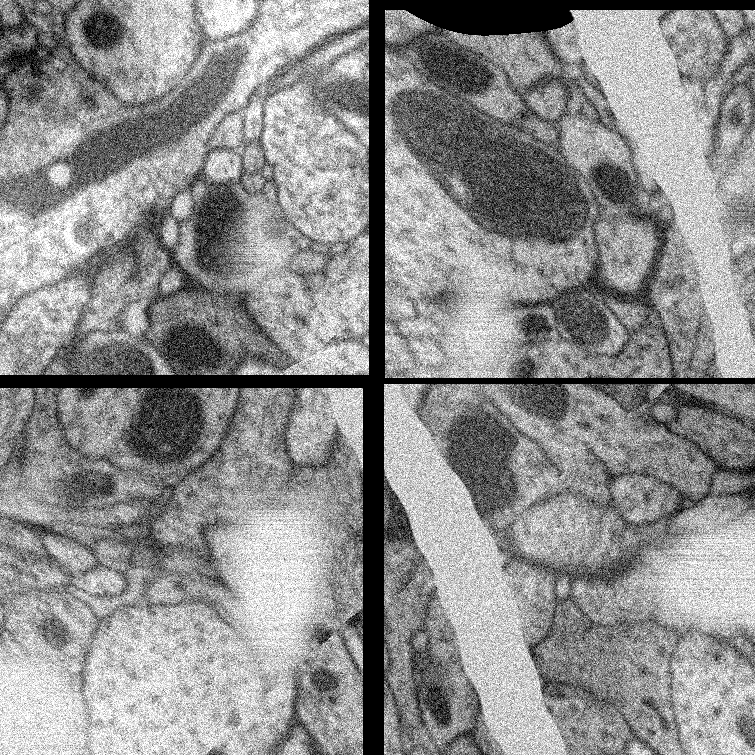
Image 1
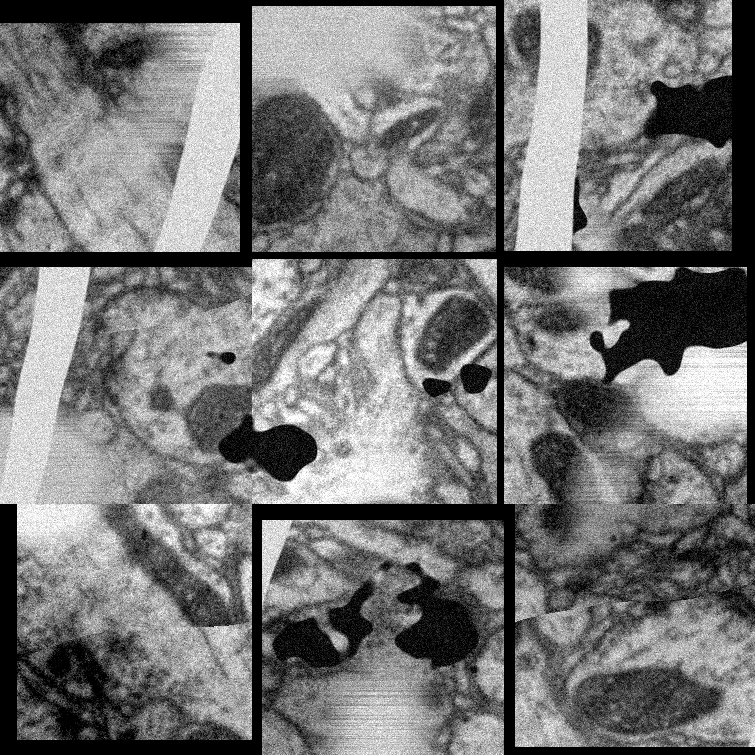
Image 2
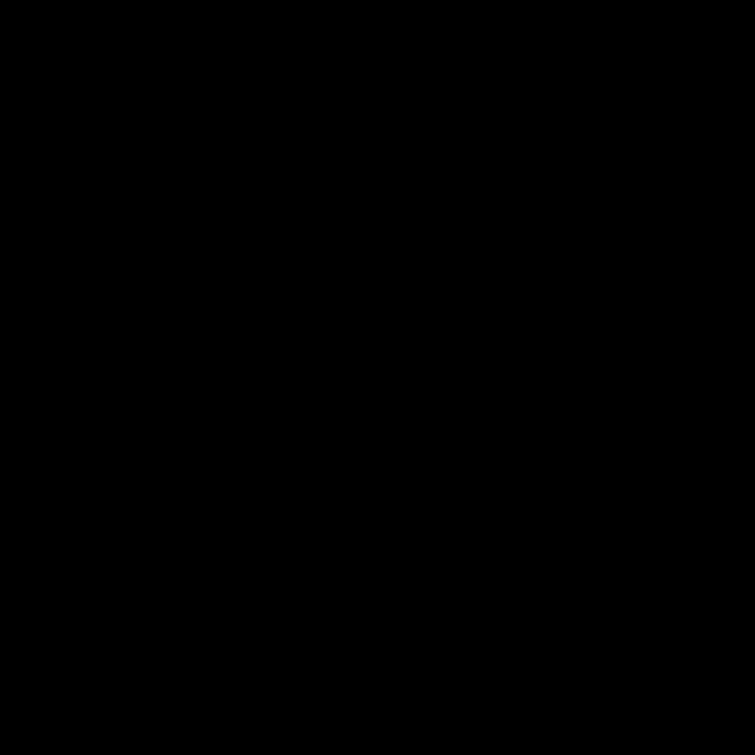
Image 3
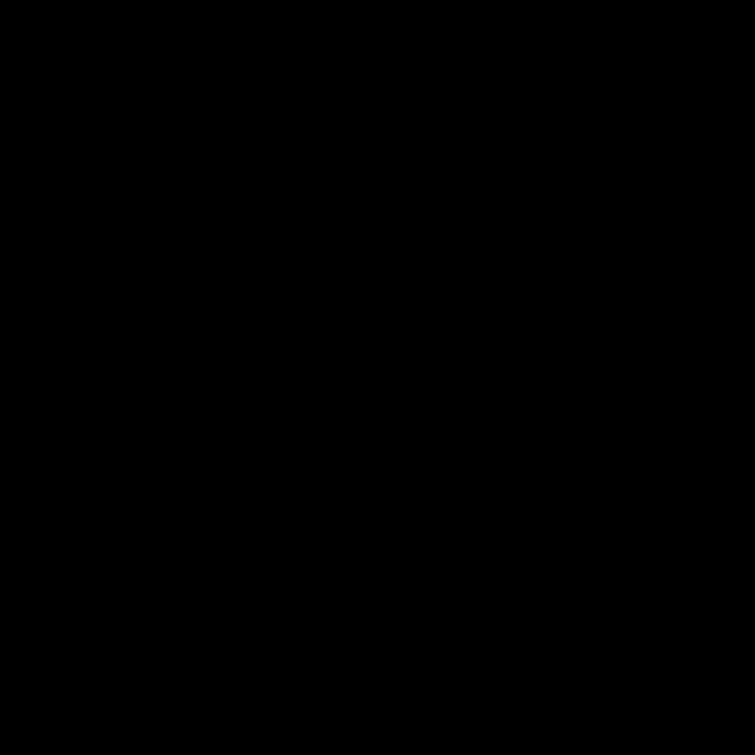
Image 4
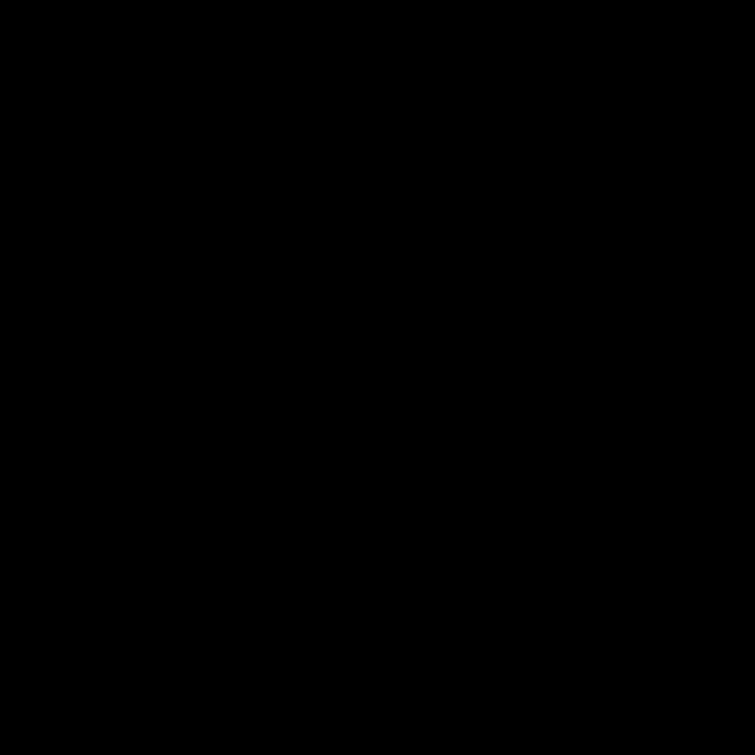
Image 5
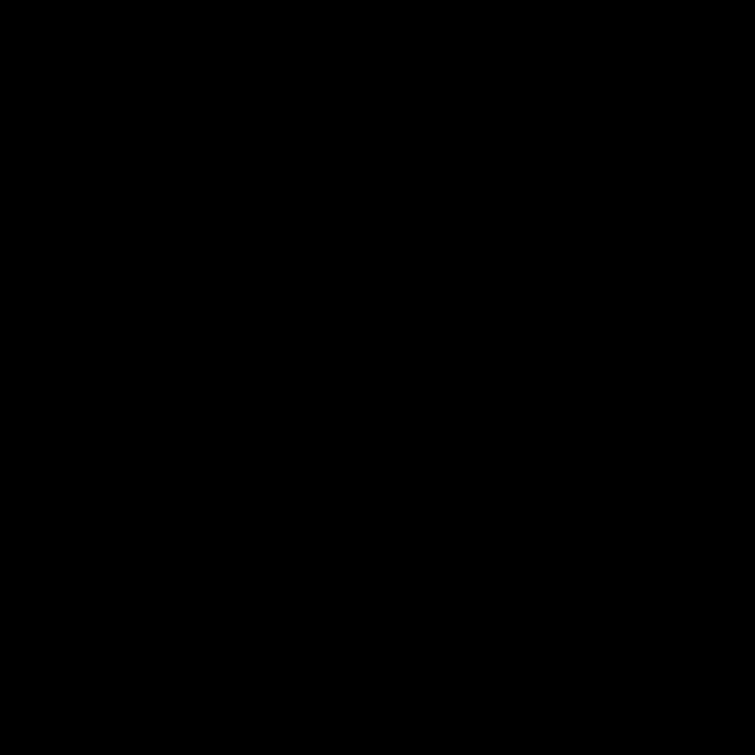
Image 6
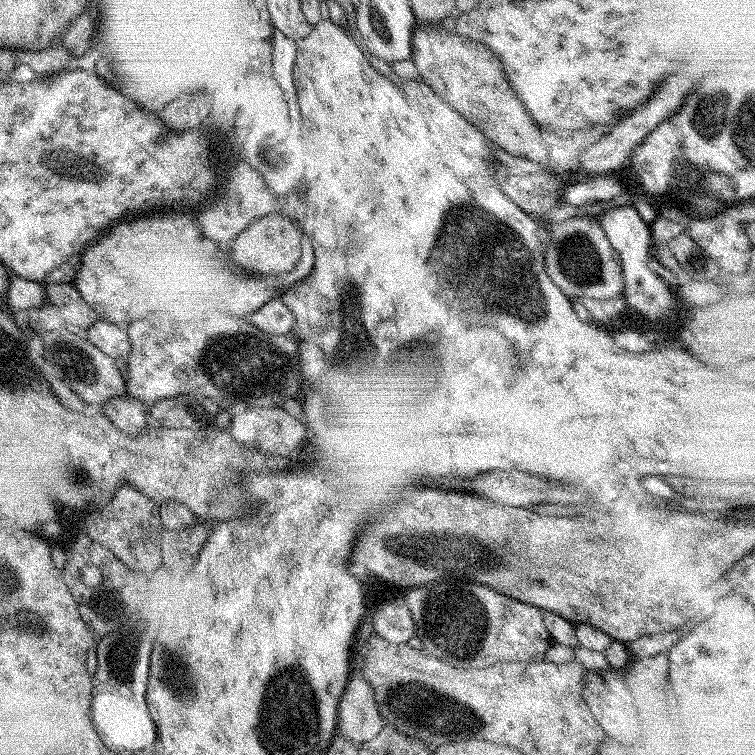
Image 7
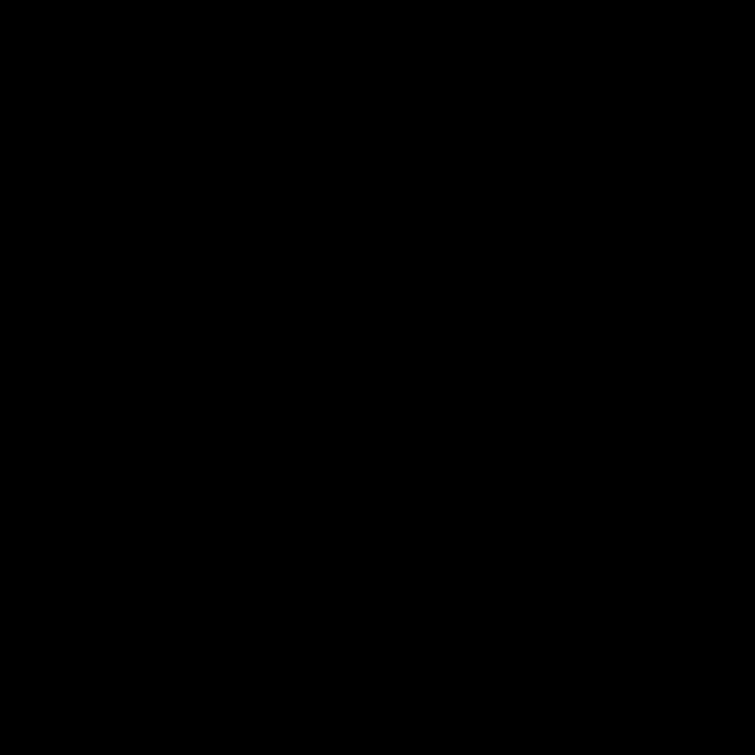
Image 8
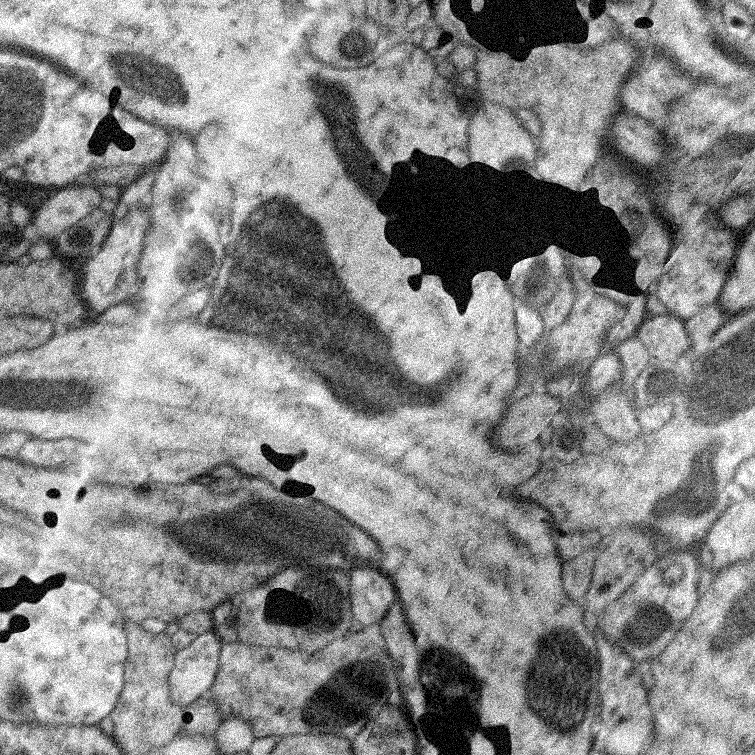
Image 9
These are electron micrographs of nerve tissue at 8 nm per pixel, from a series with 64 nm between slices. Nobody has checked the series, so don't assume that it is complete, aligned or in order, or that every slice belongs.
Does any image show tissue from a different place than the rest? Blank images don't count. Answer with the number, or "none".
2

